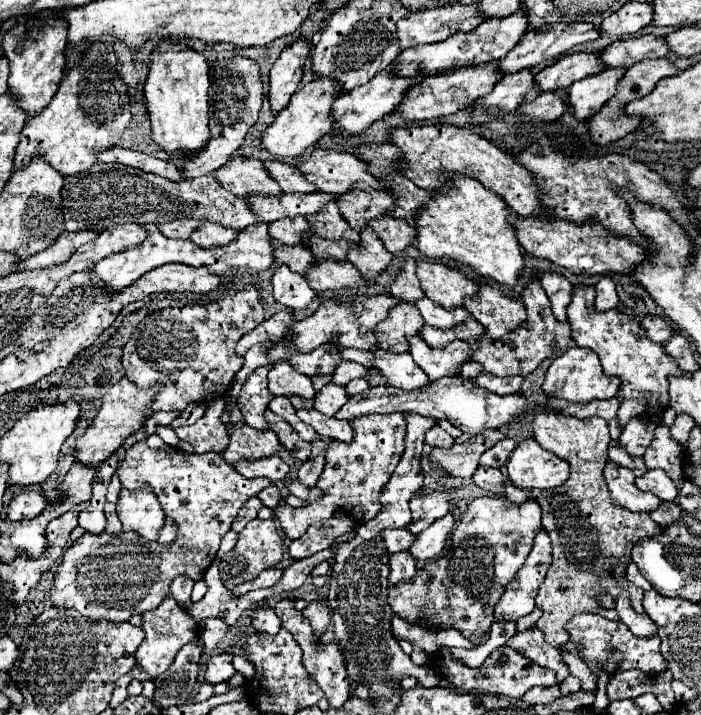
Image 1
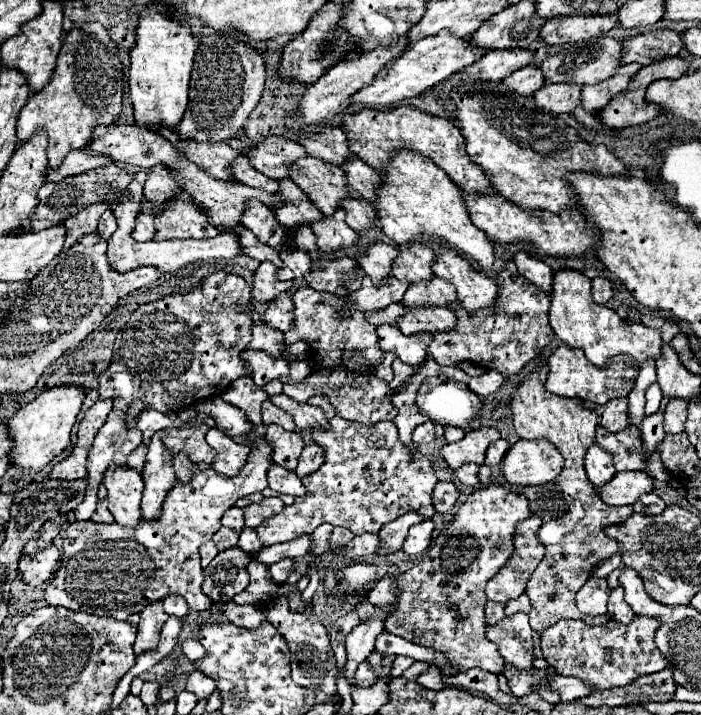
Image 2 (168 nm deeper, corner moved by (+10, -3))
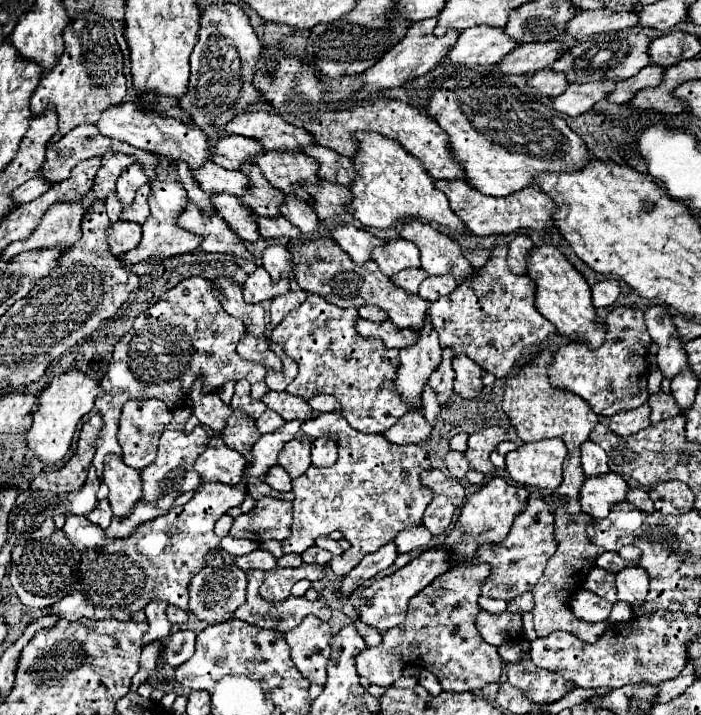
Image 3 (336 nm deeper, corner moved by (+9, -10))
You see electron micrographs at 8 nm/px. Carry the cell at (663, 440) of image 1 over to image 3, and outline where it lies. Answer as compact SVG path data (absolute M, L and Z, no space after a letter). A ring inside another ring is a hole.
M655 393L651 395L649 399L649 407L651 407L651 425L659 423L659 421L665 421L665 419L671 419L675 415L679 415L679 407L675 407L675 399L671 399L667 393Z

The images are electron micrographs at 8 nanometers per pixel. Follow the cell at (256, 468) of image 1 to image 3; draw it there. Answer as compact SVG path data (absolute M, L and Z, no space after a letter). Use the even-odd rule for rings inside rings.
M211 437L209 445L203 455L195 461L195 469L203 477L203 481L219 481L219 483L239 483L243 477L243 467L245 467L243 455L239 451L229 449L221 437Z

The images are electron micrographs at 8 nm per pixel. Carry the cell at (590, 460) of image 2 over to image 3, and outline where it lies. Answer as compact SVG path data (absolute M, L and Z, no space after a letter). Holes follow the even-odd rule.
M583 443L581 449L581 467L585 477L603 477L609 473L607 465L607 453L597 443Z

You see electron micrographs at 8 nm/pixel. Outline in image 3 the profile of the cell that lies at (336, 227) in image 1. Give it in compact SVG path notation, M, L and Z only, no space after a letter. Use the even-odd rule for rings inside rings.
M257 165L241 167L241 171L243 171L245 175L249 175L251 181L253 181L251 191L249 191L247 195L243 195L241 201L243 201L249 209L253 209L257 215L261 215L261 217L279 217L279 215L281 215L279 207L281 207L281 203L285 201L283 191L275 189L275 187L265 179L265 175L261 173L261 169L259 169Z

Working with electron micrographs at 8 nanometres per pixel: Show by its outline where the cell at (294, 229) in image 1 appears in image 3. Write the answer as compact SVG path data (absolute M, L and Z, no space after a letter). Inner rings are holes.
M217 193L215 195L215 209L225 219L225 223L231 225L231 229L243 241L253 243L261 237L259 227L253 219L253 211L249 207L245 207L239 197L233 197L233 195L227 195L227 193Z

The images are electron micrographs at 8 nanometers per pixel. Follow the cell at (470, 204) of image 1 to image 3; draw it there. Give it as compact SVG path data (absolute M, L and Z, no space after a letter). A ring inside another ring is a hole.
M359 133L359 155L353 161L357 177L351 185L353 215L365 227L391 229L395 223L417 219L423 223L435 223L445 229L465 231L465 223L453 213L443 191L435 187L435 181L425 171L421 159L407 153L397 141L375 133Z

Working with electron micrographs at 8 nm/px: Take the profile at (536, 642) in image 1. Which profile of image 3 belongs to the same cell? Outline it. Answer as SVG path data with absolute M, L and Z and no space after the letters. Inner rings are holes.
M481 611L477 615L475 625L477 625L481 637L487 643L499 647L499 645L503 645L503 633L507 633L507 631L521 631L523 623L521 623L519 615L509 613L509 611L501 613L501 615L491 615L487 611Z

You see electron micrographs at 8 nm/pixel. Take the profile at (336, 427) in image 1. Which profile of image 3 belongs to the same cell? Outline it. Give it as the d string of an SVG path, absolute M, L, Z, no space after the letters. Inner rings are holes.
M269 391L267 395L261 397L261 401L263 401L269 409L277 411L285 421L299 419L301 423L305 423L305 421L311 419L311 413L313 413L313 409L309 407L309 403L307 403L305 399L295 397L295 395L289 395L289 393L285 393L285 391L281 391L281 393Z

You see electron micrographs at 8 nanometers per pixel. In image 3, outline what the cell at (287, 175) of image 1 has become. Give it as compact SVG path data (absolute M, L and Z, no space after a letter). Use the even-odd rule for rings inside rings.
M207 163L203 171L193 171L195 179L199 179L199 185L203 191L213 193L231 193L231 195L245 195L251 189L251 179L241 171L229 171L217 163Z

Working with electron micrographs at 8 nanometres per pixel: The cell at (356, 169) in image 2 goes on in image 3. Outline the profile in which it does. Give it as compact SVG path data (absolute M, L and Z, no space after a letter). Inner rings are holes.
M313 145L313 147L305 147L303 149L309 157L317 159L319 161L319 177L329 181L329 183L337 183L337 185L343 185L343 187L351 187L353 185L353 179L357 177L355 175L355 169L353 169L353 163L351 159L327 149L327 147L321 147L321 145Z

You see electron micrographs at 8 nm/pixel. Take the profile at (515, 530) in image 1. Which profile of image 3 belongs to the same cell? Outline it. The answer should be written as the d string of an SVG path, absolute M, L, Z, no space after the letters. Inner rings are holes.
M493 477L487 485L483 485L477 493L473 493L467 499L467 503L463 505L451 533L447 535L447 553L449 553L449 559L451 559L451 569L445 571L443 575L435 577L423 591L419 591L409 601L405 621L399 627L393 627L393 629L385 631L381 645L365 649L363 653L357 655L357 673L361 677L369 679L369 683L373 683L373 685L391 687L393 681L403 675L403 667L415 665L415 667L425 667L427 671L431 671L439 679L443 691L453 691L453 693L477 691L485 683L499 681L503 659L501 659L501 655L497 653L495 647L491 647L489 643L483 641L483 637L479 635L479 631L475 627L475 619L481 611L481 607L479 607L481 587L491 573L491 565L489 563L475 563L473 557L477 555L479 547L491 545L491 543L501 543L507 537L507 533L513 525L513 519L519 513L523 513L525 507L527 507L527 495L529 495L529 491L525 487L509 483L503 477Z

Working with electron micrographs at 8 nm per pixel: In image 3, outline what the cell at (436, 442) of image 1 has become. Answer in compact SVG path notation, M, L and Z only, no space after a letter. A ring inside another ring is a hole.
M415 411L415 415L407 413L403 415L387 433L385 437L393 443L401 443L401 445L419 445L421 441L425 441L431 435L433 427L425 421L425 417Z

